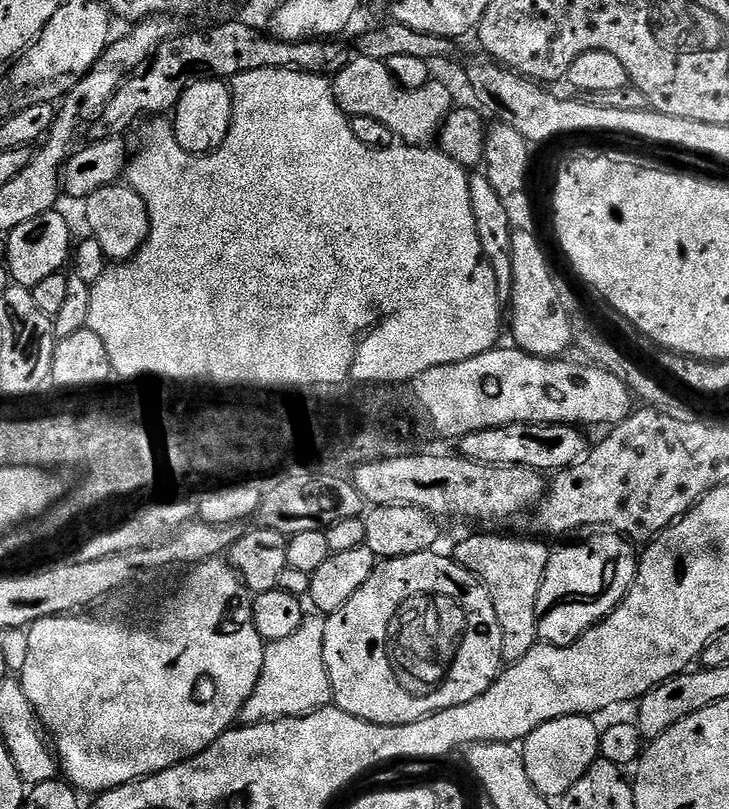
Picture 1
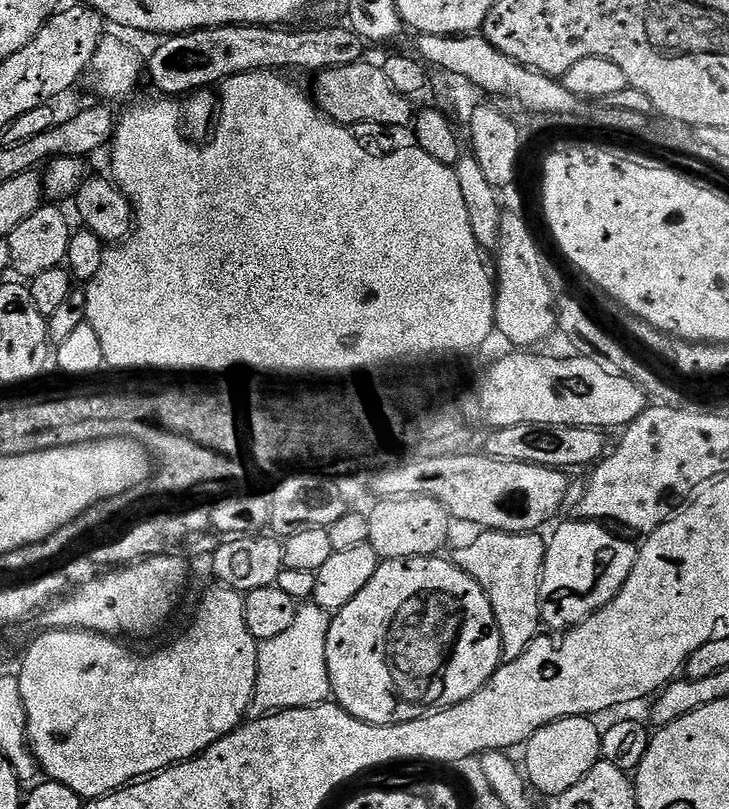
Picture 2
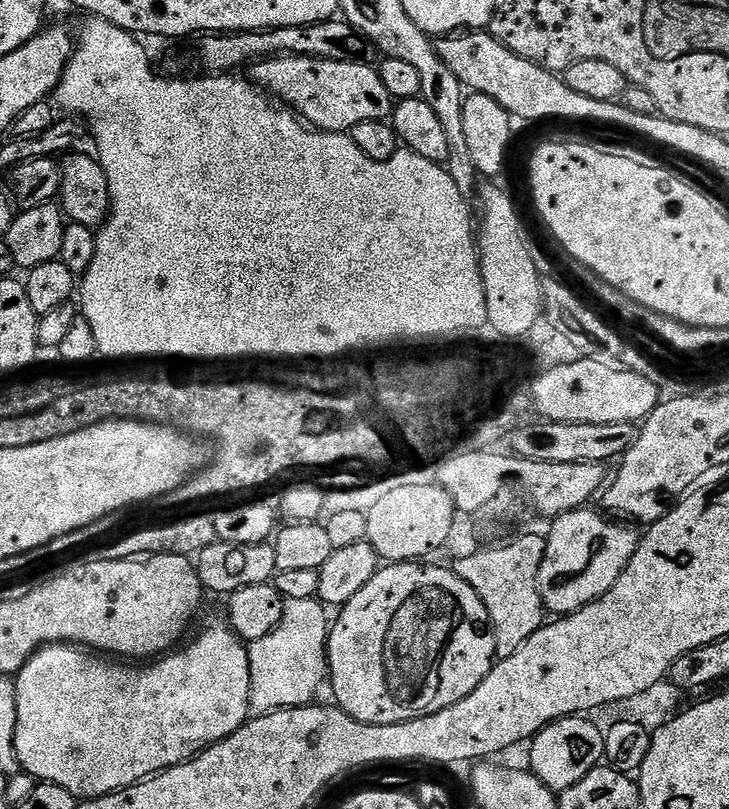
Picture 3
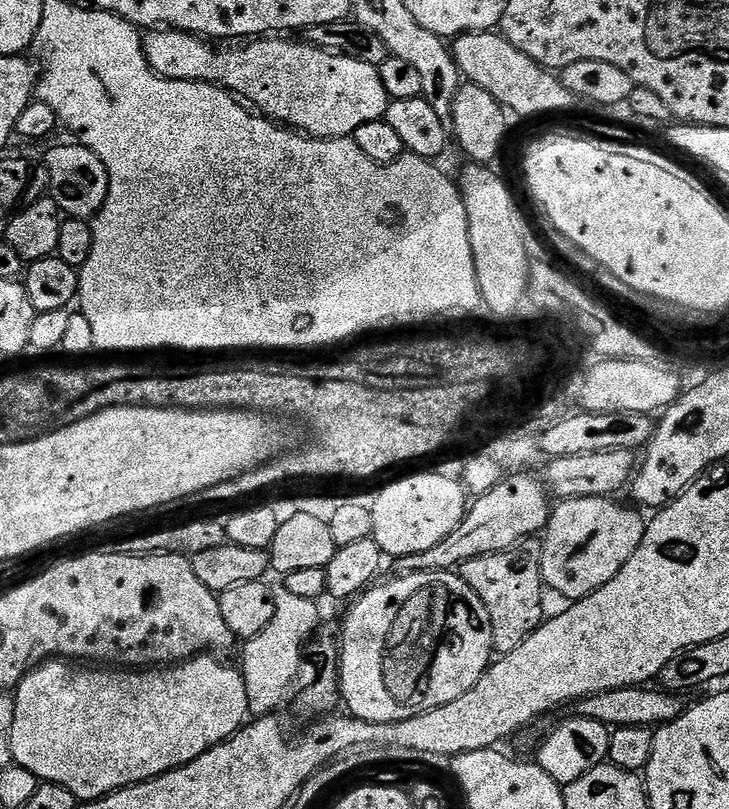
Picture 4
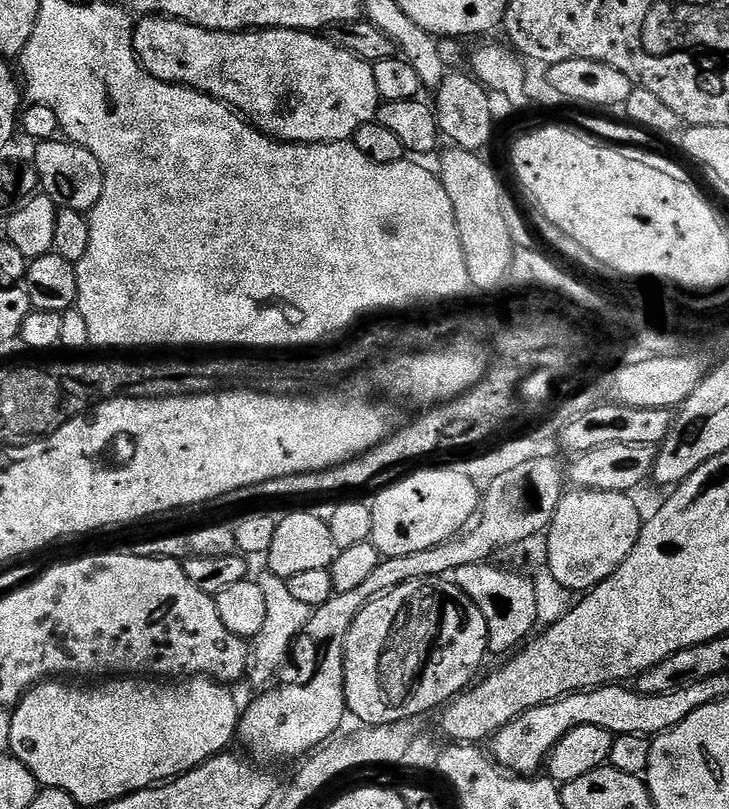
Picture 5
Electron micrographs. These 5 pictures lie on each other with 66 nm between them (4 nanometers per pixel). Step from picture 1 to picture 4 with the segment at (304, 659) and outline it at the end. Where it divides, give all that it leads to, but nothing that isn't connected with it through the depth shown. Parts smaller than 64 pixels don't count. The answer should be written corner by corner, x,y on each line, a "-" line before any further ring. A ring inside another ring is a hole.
283,590
277,591
274,599
276,609
270,626
243,645
242,675
246,682
248,710
256,718
271,717
275,708
287,702
292,683
300,672
300,663
304,660
304,647
320,624
320,606
317,601
298,598

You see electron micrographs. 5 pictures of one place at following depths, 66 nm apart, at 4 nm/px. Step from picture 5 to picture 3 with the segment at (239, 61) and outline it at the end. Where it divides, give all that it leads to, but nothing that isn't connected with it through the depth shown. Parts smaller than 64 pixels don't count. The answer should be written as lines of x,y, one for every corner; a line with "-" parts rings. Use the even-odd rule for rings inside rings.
285,54
265,58
252,70
251,79
261,89
267,90
273,97
281,96
276,98
291,108
301,120
322,132
348,134
354,126
358,126
358,122
388,120
392,115
392,95
386,86
382,86
380,73
372,64

